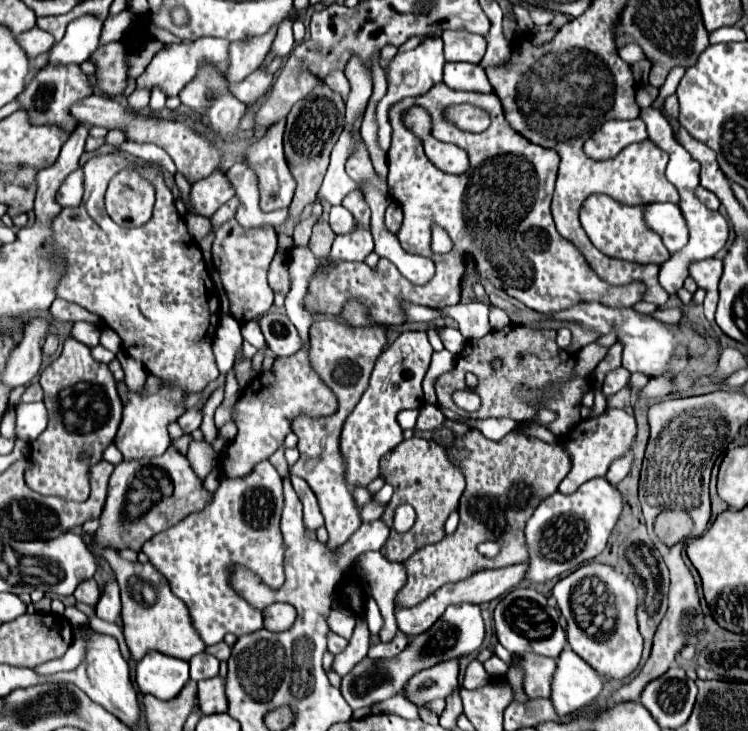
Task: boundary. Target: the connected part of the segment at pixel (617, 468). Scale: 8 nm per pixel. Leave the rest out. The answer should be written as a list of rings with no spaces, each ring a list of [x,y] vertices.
[[[630,450],[626,452],[626,456],[622,456],[622,460],[614,460],[614,464],[610,464],[610,472],[606,474],[606,480],[616,486],[620,480],[624,480],[630,474],[632,462],[634,462],[634,452]]]

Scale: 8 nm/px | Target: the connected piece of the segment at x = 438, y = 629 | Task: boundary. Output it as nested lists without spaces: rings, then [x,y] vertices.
[[[462,602],[462,604],[452,604],[446,608],[446,612],[434,622],[434,626],[410,640],[406,650],[398,654],[392,660],[370,660],[364,658],[360,664],[354,666],[354,670],[342,678],[342,696],[346,702],[350,702],[352,710],[360,710],[372,704],[378,704],[396,692],[400,692],[406,682],[420,670],[430,668],[432,664],[438,664],[442,660],[450,658],[460,658],[464,654],[470,654],[474,650],[480,650],[484,642],[484,620],[482,620],[482,608],[478,604]]]

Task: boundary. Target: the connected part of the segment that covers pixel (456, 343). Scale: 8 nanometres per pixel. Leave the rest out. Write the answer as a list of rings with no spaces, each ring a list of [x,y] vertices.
[[[444,326],[442,332],[440,332],[440,338],[442,338],[444,348],[448,352],[452,352],[452,354],[460,354],[462,348],[464,348],[464,344],[466,344],[464,336],[456,328],[452,328],[452,326]]]

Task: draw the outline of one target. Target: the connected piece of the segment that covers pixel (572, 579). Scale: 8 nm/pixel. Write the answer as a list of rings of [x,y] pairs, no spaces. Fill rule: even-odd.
[[[588,562],[576,572],[558,580],[552,588],[552,596],[568,620],[568,644],[598,674],[620,680],[638,666],[644,640],[636,620],[638,594],[628,576],[622,576],[622,572],[616,572],[608,564]]]

